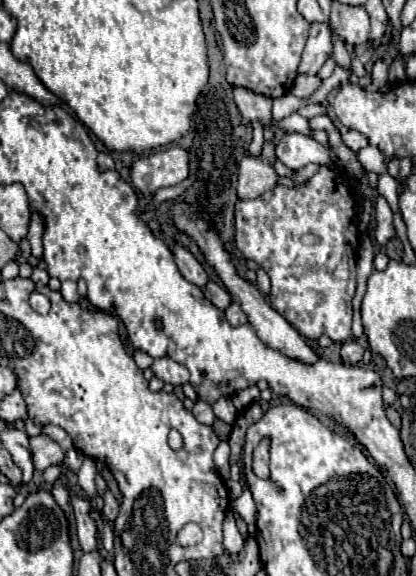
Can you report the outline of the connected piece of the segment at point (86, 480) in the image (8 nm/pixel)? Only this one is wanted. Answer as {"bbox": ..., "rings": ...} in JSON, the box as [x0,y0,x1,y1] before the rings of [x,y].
{"bbox":[78,456,103,515],"rings":[[[88,456],[85,457],[78,471],[78,484],[88,497],[94,501],[102,515],[103,498],[96,491],[95,475],[97,473],[96,461]]]}

